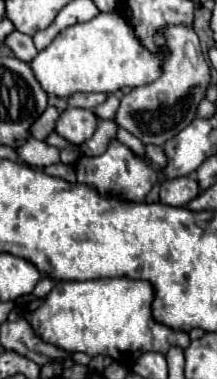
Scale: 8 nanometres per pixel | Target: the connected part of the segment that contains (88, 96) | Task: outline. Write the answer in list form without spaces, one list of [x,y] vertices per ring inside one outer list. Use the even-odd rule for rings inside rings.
[[[73,93],[67,103],[69,107],[83,107],[83,109],[95,109],[105,101],[105,93]]]

